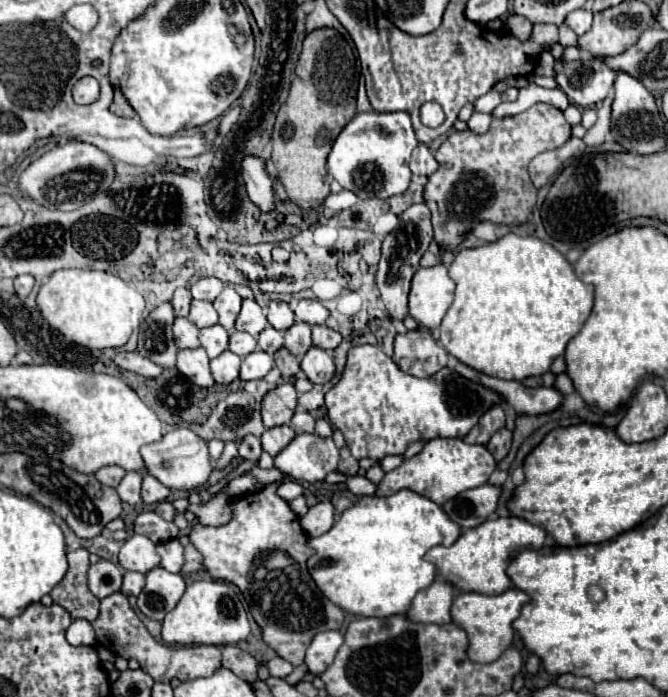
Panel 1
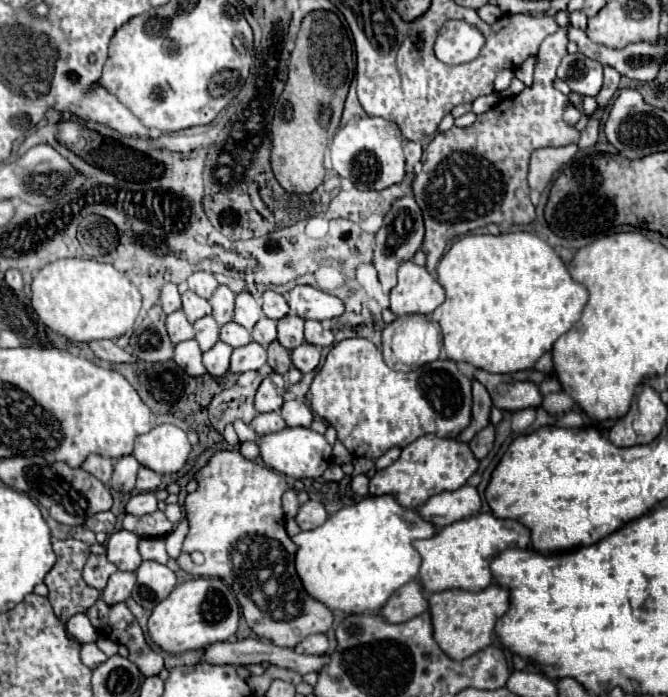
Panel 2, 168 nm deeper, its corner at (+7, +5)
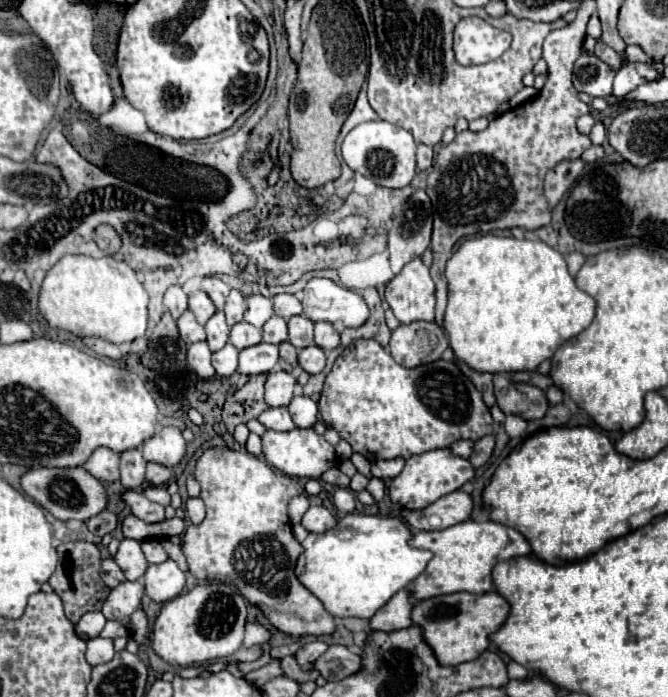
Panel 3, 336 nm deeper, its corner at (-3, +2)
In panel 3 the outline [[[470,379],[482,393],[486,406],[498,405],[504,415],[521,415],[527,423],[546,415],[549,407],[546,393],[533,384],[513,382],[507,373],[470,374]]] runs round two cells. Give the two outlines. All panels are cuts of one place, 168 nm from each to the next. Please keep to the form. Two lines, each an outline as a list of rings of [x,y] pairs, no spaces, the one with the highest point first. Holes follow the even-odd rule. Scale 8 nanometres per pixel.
[[[479,373],[472,376],[470,379],[475,384],[478,392],[482,393],[486,406],[492,407],[497,405],[494,393],[493,375],[489,373]]]
[[[507,373],[493,375],[493,384],[496,403],[504,415],[521,415],[527,423],[546,415],[549,402],[540,388],[513,382]]]

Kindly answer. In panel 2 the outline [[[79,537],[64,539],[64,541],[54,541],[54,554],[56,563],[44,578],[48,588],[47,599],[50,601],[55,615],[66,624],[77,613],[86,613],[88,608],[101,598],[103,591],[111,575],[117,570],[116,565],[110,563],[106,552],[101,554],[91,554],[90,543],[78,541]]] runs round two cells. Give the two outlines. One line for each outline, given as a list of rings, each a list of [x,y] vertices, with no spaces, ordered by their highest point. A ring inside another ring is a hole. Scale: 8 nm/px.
[[[77,536],[73,539],[64,539],[64,541],[54,541],[56,563],[50,569],[43,582],[48,588],[47,599],[50,601],[55,615],[65,624],[77,613],[85,614],[88,608],[92,608],[97,599],[101,598],[101,591],[88,586],[84,582],[84,578],[82,578],[84,564],[86,564],[91,552],[88,541],[82,543],[82,541],[78,540],[79,537]]]
[[[106,552],[90,554],[82,570],[82,578],[88,586],[103,591],[111,575],[117,570],[116,565],[110,563]]]

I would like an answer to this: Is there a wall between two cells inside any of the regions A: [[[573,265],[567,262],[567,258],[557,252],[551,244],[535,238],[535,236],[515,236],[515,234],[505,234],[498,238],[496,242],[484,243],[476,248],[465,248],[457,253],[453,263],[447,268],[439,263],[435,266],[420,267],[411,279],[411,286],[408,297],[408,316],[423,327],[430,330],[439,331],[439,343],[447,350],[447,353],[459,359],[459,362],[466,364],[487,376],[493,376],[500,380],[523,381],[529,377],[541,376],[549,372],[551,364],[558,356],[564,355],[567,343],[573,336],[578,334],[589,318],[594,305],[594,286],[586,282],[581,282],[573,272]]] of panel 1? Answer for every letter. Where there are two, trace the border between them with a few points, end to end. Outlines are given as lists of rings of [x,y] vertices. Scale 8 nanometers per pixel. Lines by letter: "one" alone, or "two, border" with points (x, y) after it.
A: two, border (448, 268), (448, 275), (455, 284), (455, 288), (451, 304), (437, 329)

